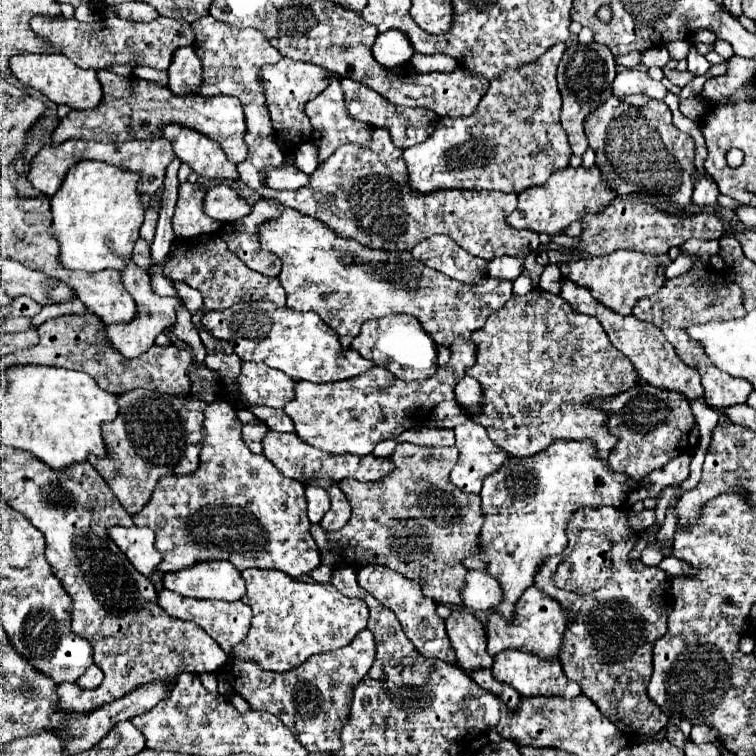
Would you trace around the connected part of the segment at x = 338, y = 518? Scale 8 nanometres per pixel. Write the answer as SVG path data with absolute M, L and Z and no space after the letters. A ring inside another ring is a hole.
M331 486L331 488L327 488L327 492L331 496L331 510L323 516L321 526L325 532L337 532L339 528L343 528L347 524L347 520L351 516L351 508L339 486Z

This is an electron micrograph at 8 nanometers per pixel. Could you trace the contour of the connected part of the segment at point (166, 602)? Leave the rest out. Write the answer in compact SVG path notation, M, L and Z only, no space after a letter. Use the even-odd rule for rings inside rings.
M161 590L159 594L159 604L161 608L165 608L165 612L169 616L175 616L175 618L181 618L181 620L191 620L195 622L197 626L201 626L227 654L231 654L233 646L239 644L247 630L249 630L249 624L251 624L251 608L247 604L243 604L241 600L239 602L221 602L221 600L197 600L197 598L185 598L177 592L171 592L171 590Z

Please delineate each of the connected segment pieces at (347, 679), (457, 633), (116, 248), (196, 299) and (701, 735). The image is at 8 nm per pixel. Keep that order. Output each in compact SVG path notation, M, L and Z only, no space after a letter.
M365 628L347 646L309 656L309 660L289 672L267 672L253 660L229 656L215 674L223 678L235 694L243 696L253 710L265 710L281 718L307 752L335 752L335 748L341 746L339 732L349 714L353 686L369 672L373 660L375 636Z
M453 610L453 614L445 620L447 634L451 646L455 650L457 666L465 672L489 670L493 666L493 658L487 654L487 638L481 622L461 610Z
M84 160L75 164L71 172L67 172L59 192L51 198L51 228L49 234L59 242L59 266L61 268L77 268L85 272L99 272L99 270L125 270L127 260L133 256L133 246L139 238L139 228L143 222L143 204L141 196L137 194L137 180L139 176L127 172L123 168L109 166L105 162Z
M175 282L173 286L175 286L179 298L183 300L185 308L187 308L191 314L195 314L195 310L201 310L201 308L203 308L203 298L201 298L201 294L199 294L197 290L193 290L191 286L187 286L187 284L183 284L183 282L179 282L179 284Z
M699 724L699 726L693 726L691 730L690 739L695 744L702 744L707 742L713 742L713 744L719 744L717 740L717 734L713 732L713 728L705 726L705 724Z

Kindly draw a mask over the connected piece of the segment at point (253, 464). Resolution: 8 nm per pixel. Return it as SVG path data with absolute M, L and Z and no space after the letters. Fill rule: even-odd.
M209 404L205 410L203 432L205 436L199 470L189 476L163 478L149 504L133 516L135 526L149 526L155 530L155 546L163 554L161 572L183 570L209 560L229 560L241 572L245 568L273 568L285 572L291 578L301 578L315 570L321 562L321 556L315 540L309 534L311 522L307 518L303 484L285 478L269 460L265 460L263 454L253 454L249 448L245 448L241 430L237 426L237 414L231 404Z

